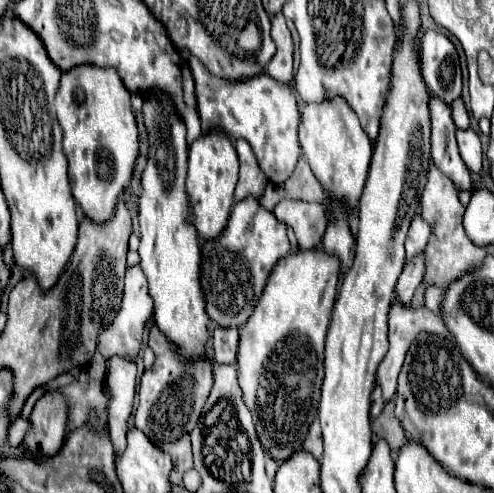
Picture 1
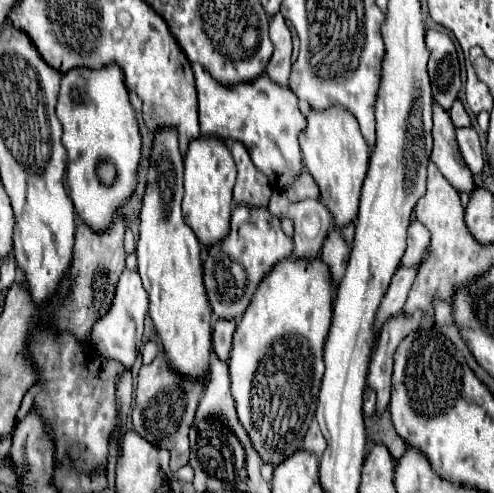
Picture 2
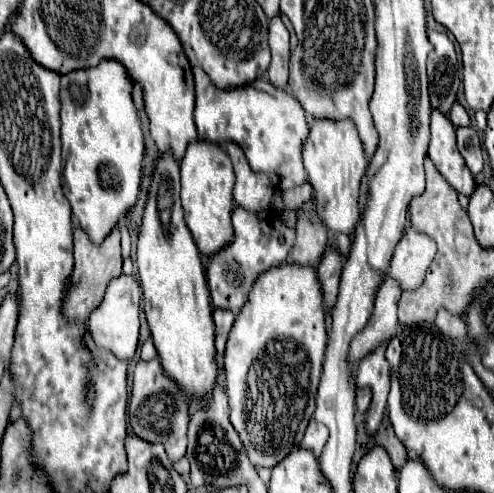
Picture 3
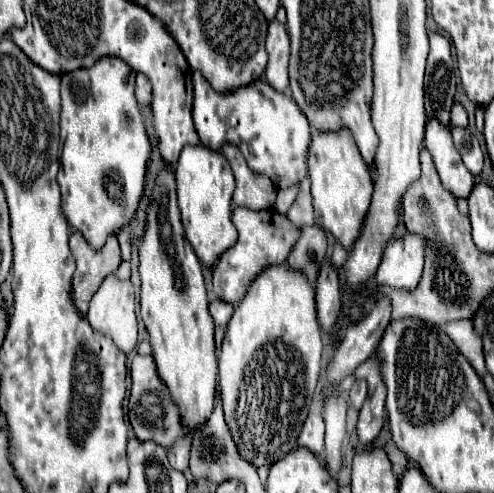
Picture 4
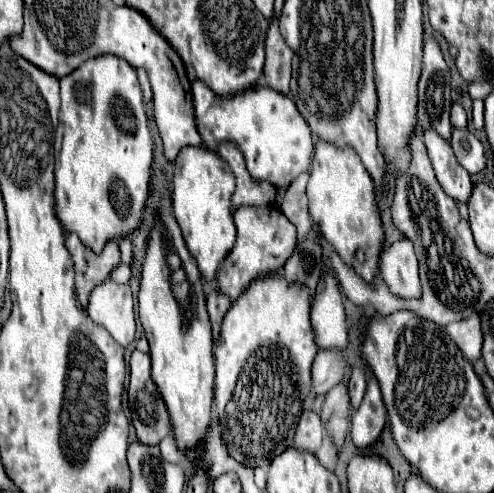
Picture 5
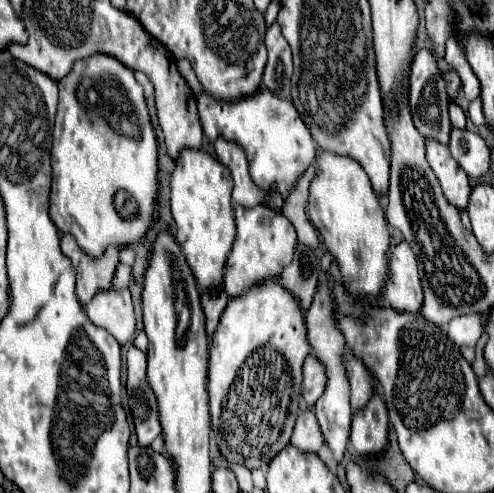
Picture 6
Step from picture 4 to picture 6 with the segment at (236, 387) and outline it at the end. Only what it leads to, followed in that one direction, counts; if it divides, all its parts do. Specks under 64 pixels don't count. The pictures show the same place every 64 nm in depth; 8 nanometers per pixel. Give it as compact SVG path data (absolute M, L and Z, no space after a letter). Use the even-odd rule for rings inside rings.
M278 280L256 284L244 296L230 298L224 314L220 316L216 332L208 344L208 404L212 428L216 432L216 446L220 454L246 468L260 468L268 464L288 442L296 418L288 418L288 412L296 410L300 398L302 362L308 356L308 340L304 336L304 312L296 308L296 300L280 288Z

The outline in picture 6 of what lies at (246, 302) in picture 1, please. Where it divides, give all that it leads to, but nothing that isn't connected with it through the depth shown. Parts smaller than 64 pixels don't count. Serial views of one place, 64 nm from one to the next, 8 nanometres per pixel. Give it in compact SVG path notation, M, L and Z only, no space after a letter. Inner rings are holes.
M236 206L234 212L236 212L238 234L232 252L226 260L224 290L230 296L242 296L250 286L264 280L278 278L280 272L290 264L296 248L296 230L282 212L274 214L266 206L256 206L256 208Z

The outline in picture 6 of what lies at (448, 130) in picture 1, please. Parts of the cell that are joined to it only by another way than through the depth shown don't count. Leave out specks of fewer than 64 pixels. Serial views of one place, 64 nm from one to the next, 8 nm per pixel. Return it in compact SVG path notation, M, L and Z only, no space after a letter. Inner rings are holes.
M428 140L426 152L428 152L428 162L448 202L458 210L466 210L470 196L468 176L464 176L464 172L460 170L460 166L456 164L456 160L452 158L452 154L444 144L436 144L436 140Z

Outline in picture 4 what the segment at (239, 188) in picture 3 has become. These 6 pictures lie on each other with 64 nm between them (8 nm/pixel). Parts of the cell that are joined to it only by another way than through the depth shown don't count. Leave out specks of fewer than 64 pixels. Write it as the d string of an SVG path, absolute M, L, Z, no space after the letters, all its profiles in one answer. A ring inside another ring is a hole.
M224 144L220 152L226 156L236 176L236 190L234 190L232 202L236 206L246 206L246 208L256 208L256 210L272 208L276 200L276 186L272 184L272 180L266 176L254 174L248 168L238 146Z

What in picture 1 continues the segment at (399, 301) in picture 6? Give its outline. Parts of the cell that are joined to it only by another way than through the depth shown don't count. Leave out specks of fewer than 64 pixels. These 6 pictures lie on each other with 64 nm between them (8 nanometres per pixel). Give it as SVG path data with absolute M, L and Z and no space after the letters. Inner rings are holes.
M414 216L408 236L406 236L406 260L412 260L414 256L418 256L424 250L424 246L428 244L428 238L430 238L428 224L424 224L420 216Z

